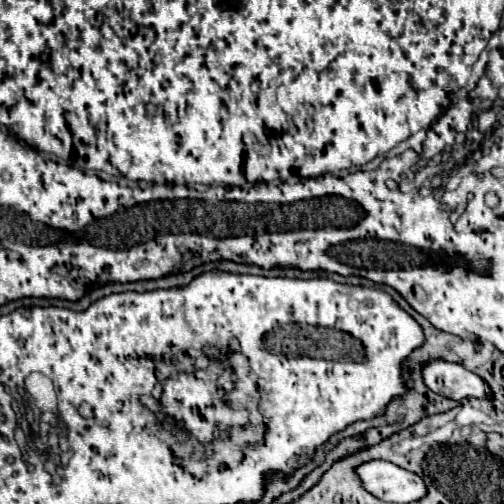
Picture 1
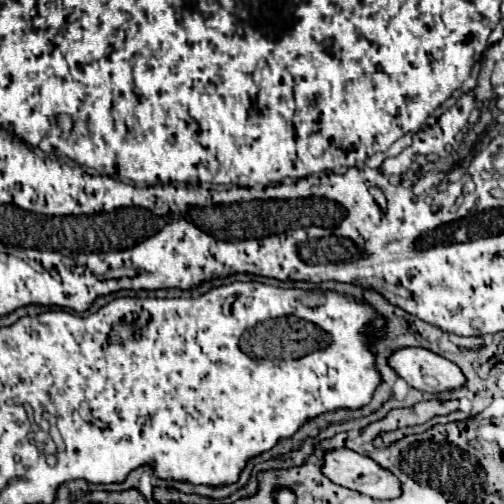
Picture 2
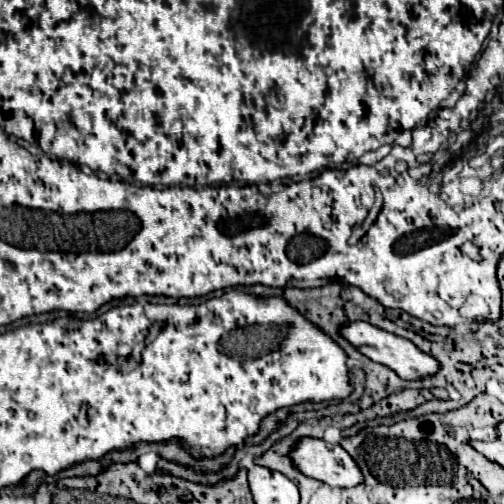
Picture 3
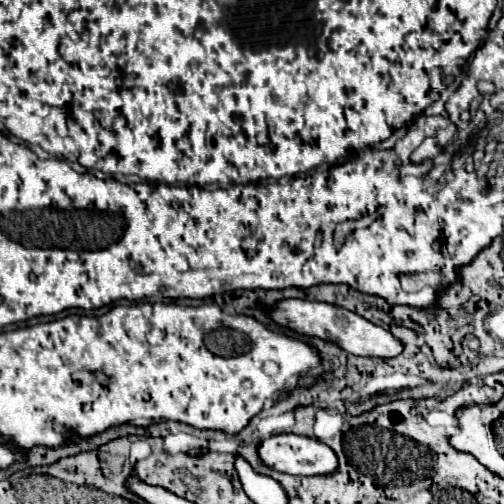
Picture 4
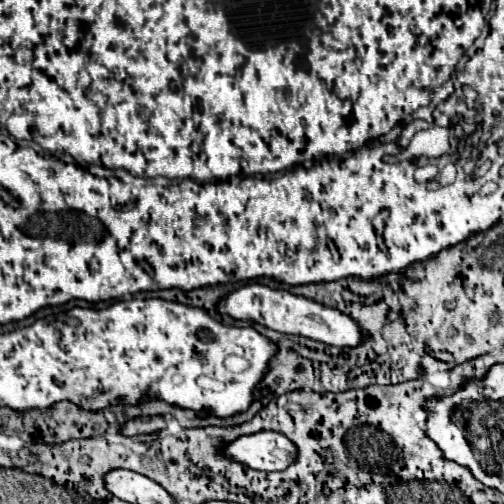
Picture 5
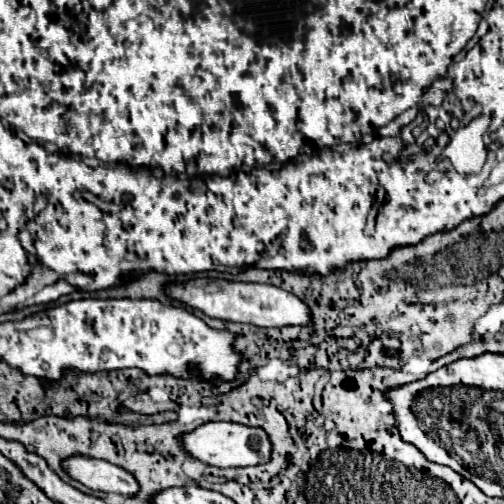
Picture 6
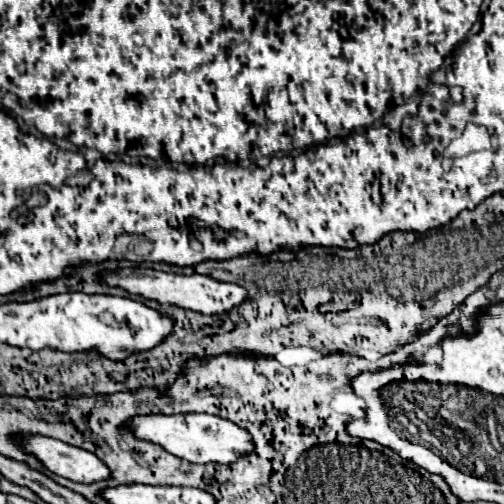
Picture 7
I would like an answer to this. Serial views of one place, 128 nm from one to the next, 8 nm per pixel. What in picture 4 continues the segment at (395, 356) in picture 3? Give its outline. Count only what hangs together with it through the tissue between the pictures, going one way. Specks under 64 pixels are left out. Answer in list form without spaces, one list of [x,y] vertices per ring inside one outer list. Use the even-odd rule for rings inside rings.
[[[282,300],[278,302],[272,310],[270,316],[274,322],[282,324],[282,326],[290,326],[292,330],[296,330],[298,334],[306,334],[306,336],[318,336],[322,340],[334,342],[336,346],[344,348],[350,354],[356,356],[370,356],[370,358],[394,358],[400,356],[400,352],[404,350],[404,346],[400,344],[400,340],[396,340],[388,330],[384,330],[378,324],[372,324],[370,320],[344,310],[340,306],[334,304],[324,304],[324,302],[310,302],[310,300]]]

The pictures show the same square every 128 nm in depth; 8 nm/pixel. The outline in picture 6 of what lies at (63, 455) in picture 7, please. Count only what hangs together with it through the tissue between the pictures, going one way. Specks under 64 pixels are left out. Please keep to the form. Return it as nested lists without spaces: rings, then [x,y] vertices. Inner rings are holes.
[[[72,456],[64,460],[68,474],[88,486],[90,490],[116,492],[120,496],[136,496],[140,490],[138,480],[120,466],[114,466],[106,460],[96,460],[88,456]]]

